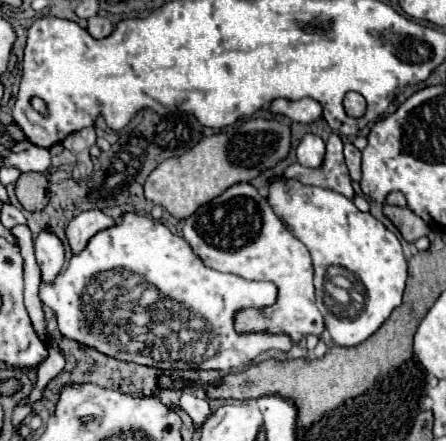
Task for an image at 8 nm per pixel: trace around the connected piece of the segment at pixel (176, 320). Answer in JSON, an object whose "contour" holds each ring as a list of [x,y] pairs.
{"contour":[[[128,212],[122,216],[122,220],[116,220],[116,224],[112,228],[106,228],[102,232],[98,232],[96,236],[90,238],[88,246],[80,252],[80,254],[74,254],[68,262],[68,268],[64,272],[60,272],[56,276],[54,282],[46,284],[42,282],[40,284],[40,292],[38,292],[42,304],[50,306],[58,318],[58,328],[60,332],[66,336],[66,338],[72,338],[80,344],[86,344],[86,346],[92,346],[96,348],[98,352],[106,354],[106,356],[112,356],[116,360],[126,360],[126,362],[136,362],[136,364],[142,364],[142,366],[154,366],[154,368],[160,368],[160,370],[222,370],[222,372],[240,372],[240,370],[246,370],[252,360],[256,356],[260,356],[262,352],[270,350],[270,348],[278,348],[278,350],[284,350],[288,352],[292,348],[292,340],[290,336],[286,334],[268,334],[268,332],[242,332],[238,334],[234,330],[234,314],[236,310],[240,308],[268,308],[270,304],[274,304],[274,300],[278,298],[278,288],[274,288],[274,284],[270,282],[250,282],[250,280],[244,280],[240,276],[234,276],[234,274],[224,274],[224,272],[218,272],[214,268],[208,268],[196,254],[194,250],[190,248],[190,244],[172,234],[164,224],[156,222],[156,220],[150,220],[146,216],[140,216],[140,214],[134,214],[134,212]]]}

